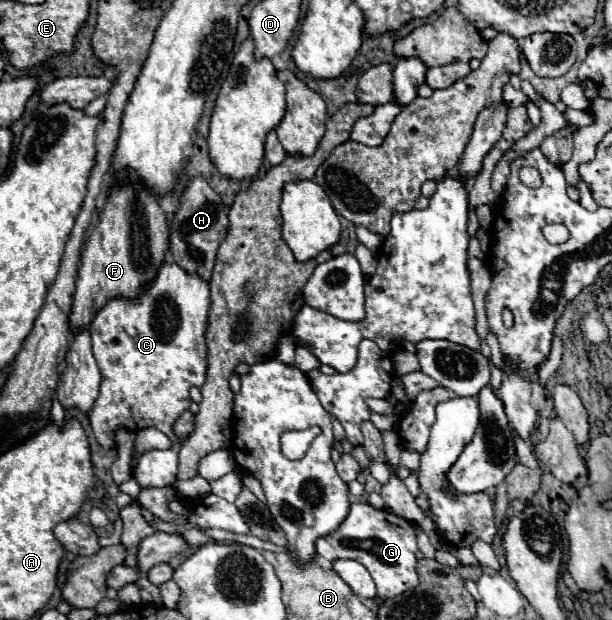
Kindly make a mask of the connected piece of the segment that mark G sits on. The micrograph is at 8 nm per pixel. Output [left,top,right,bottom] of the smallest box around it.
[316,503,418,603]

